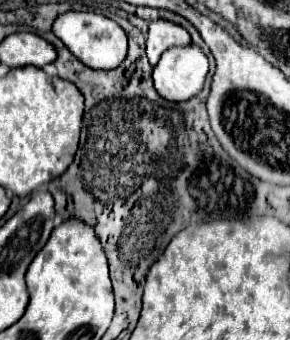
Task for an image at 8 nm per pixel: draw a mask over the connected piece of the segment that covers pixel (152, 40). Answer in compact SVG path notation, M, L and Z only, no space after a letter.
M156 20L150 22L150 30L148 30L148 40L146 40L146 52L148 52L148 60L152 66L158 64L160 56L172 48L172 46L188 46L192 44L190 34L178 26L172 24L168 20Z

